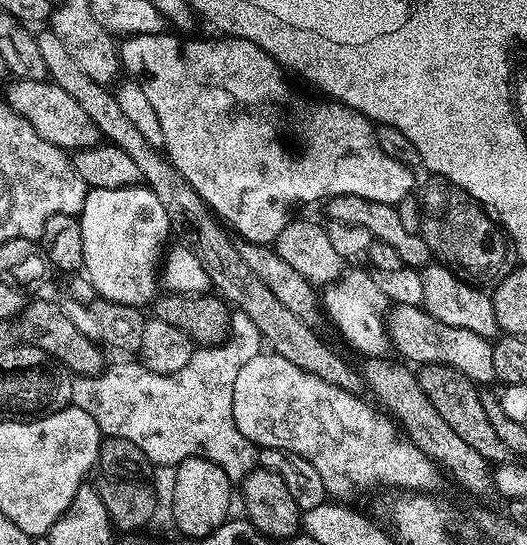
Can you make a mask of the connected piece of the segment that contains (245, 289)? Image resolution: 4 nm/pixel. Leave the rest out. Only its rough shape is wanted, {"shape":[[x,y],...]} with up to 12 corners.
{"shape":[[53,30],[47,76],[140,167],[213,292],[290,363],[361,394],[357,373],[240,259],[235,238]]}

